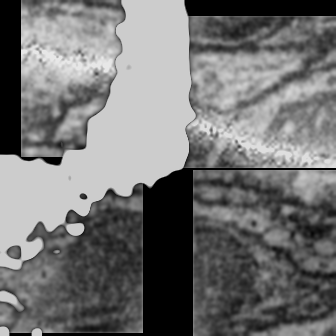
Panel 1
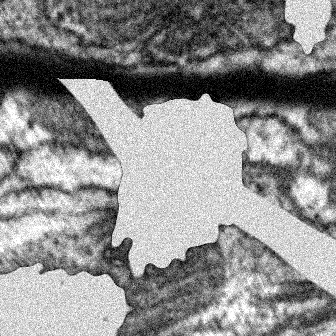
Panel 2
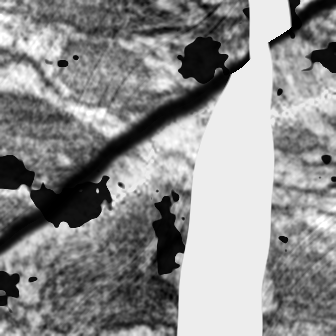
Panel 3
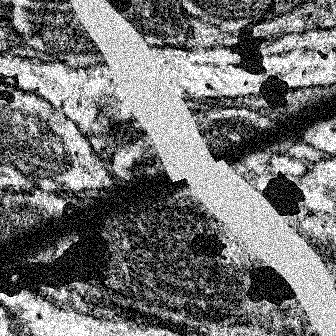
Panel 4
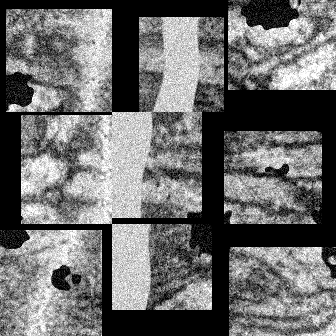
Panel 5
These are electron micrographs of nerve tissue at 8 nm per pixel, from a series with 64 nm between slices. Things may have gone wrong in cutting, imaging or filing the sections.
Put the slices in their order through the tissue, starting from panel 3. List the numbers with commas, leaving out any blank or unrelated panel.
3, 2, 4, 1, 5

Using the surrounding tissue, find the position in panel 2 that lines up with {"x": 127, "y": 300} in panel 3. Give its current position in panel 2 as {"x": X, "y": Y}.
{"x": 158, "y": 315}

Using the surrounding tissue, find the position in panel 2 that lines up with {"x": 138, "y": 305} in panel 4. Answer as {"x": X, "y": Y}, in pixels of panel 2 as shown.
{"x": 175, "y": 309}

